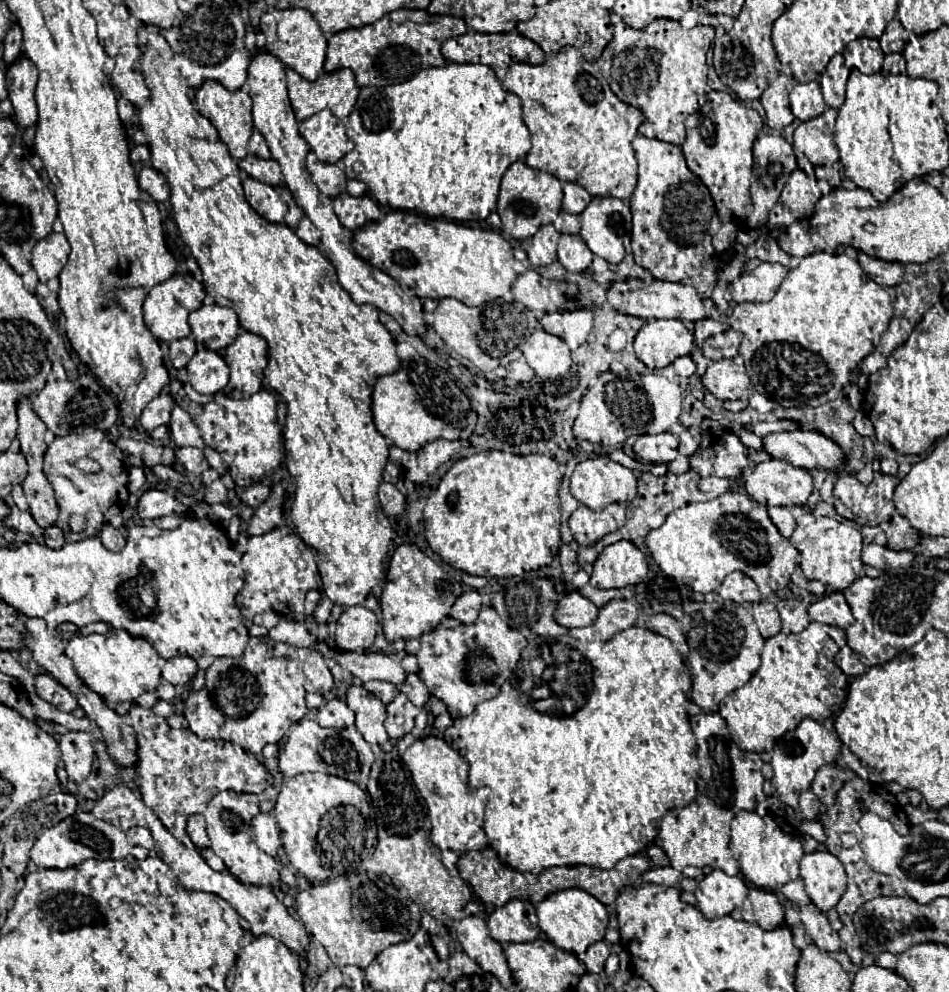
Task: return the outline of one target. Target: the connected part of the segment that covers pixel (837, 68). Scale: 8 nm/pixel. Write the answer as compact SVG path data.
M834 55L826 69L820 73L820 89L822 89L822 97L824 97L824 105L826 107L832 107L832 109L838 109L844 99L846 99L846 91L844 91L844 85L846 85L846 79L848 79L848 69L842 61L842 55Z

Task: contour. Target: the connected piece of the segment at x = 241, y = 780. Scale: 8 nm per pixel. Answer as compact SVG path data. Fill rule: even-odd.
M132 705L128 709L130 727L136 735L136 775L140 799L152 809L164 827L188 847L186 821L190 815L200 815L206 811L208 801L220 791L236 791L236 793L254 793L262 795L266 787L272 785L272 775L266 771L266 765L250 757L240 747L220 741L206 739L200 741L194 733L170 733L166 723L150 715L148 707Z

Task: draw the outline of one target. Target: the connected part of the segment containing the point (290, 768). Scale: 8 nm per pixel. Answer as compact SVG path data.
M304 717L302 721L290 727L286 743L278 755L278 767L286 779L312 771L312 773L336 775L350 783L360 783L360 765L362 765L362 783L364 783L368 779L372 763L374 763L374 753L370 751L368 743L360 737L356 727L322 729L310 717Z

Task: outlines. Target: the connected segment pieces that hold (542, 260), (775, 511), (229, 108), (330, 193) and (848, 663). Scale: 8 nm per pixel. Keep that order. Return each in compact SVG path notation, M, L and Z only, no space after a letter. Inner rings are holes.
M542 225L534 237L522 241L522 249L528 253L530 263L536 267L554 263L558 237L560 233L554 229L554 225Z
M768 507L768 513L770 513L770 519L774 521L774 525L778 527L778 531L788 539L796 529L790 509L788 507Z
M208 81L204 83L196 97L194 97L194 103L196 103L196 109L198 113L202 113L202 117L210 119L210 123L216 127L218 131L218 139L222 145L228 147L232 159L240 161L246 157L246 143L254 131L254 125L252 125L252 101L250 97L244 93L244 91L226 91L220 83L214 83L214 81Z
M314 153L308 155L308 161L306 163L308 163L310 179L320 189L322 195L326 195L330 199L336 199L338 195L344 193L346 177L344 177L344 173L342 173L340 167L330 165L330 163L320 163ZM342 181L344 181L344 185L342 185Z
M848 645L840 649L840 653L836 655L834 661L836 661L836 665L838 665L846 675L852 675L852 677L862 675L862 673L866 671L864 661L862 661L862 659L858 657L858 653L854 653Z

